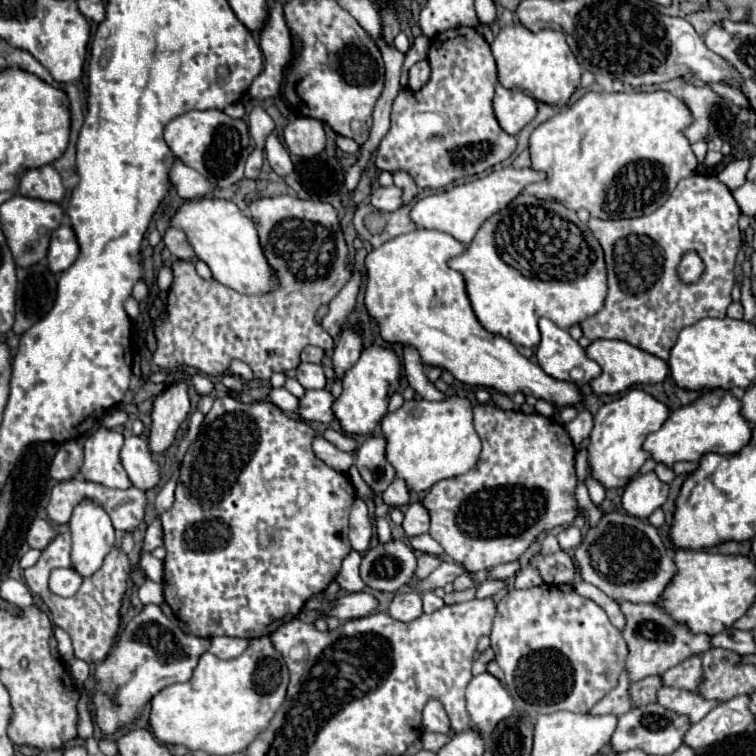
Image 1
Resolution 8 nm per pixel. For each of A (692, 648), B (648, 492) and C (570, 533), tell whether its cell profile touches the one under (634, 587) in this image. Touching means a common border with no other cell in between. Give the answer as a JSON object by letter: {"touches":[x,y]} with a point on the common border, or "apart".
{"A":{"touches":[638,602]},"B":{"touches":[633,515]},"C":{"touches":[579,543]}}

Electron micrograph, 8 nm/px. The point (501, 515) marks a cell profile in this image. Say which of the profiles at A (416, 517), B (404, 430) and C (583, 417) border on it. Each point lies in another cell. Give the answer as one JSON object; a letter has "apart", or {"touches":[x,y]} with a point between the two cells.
{"A":{"touches":[428,512]},"B":{"touches":[477,457]},"C":{"touches":[568,435]}}

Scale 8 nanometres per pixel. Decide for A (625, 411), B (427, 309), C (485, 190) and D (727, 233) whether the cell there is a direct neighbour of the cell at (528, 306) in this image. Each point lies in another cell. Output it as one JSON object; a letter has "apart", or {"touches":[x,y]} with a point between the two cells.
{"A":"apart","B":{"touches":[471,303]},"C":{"touches":[491,216]},"D":{"touches":[606,272]}}

